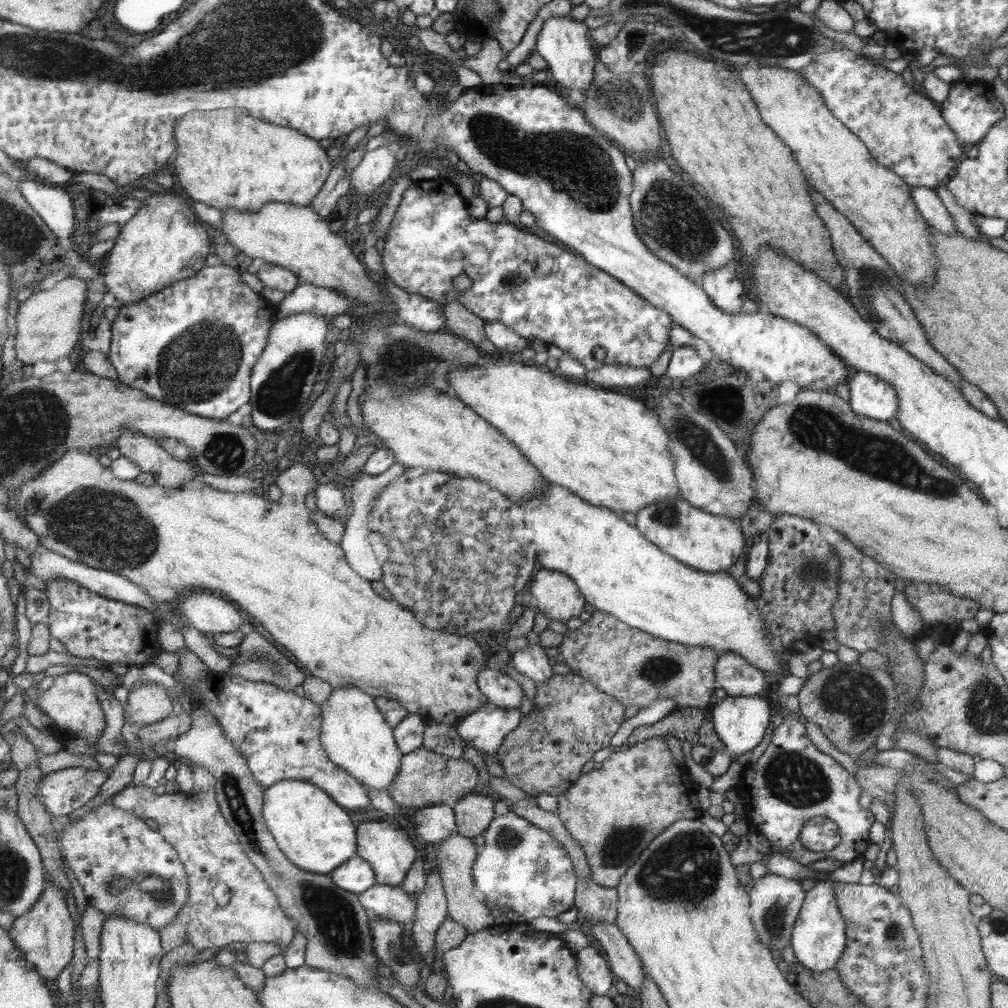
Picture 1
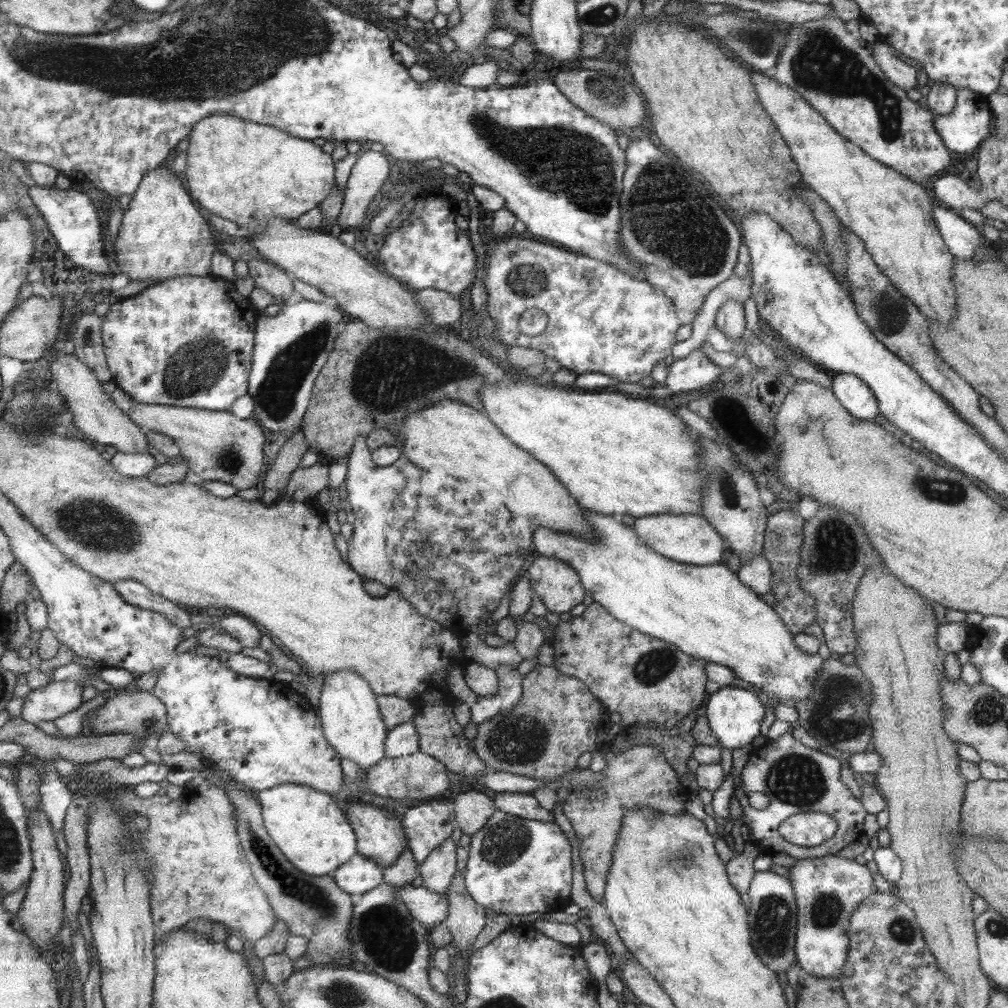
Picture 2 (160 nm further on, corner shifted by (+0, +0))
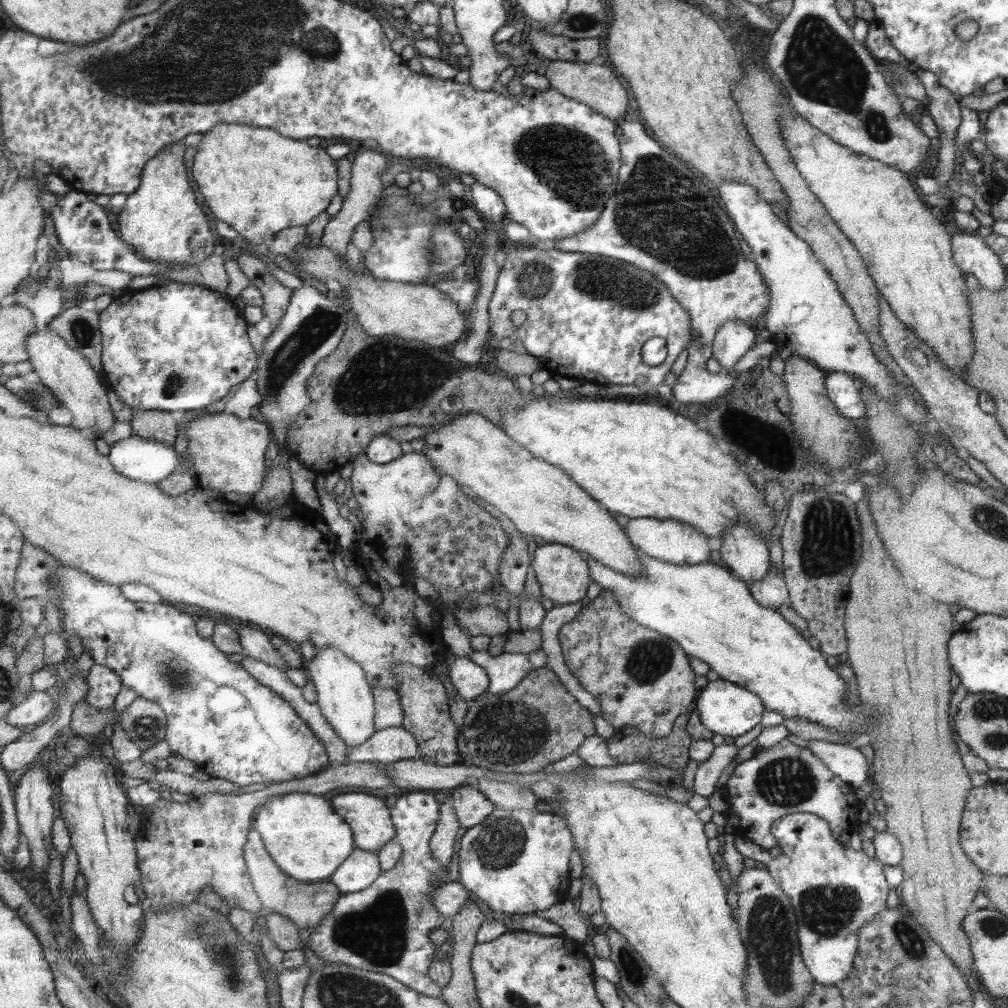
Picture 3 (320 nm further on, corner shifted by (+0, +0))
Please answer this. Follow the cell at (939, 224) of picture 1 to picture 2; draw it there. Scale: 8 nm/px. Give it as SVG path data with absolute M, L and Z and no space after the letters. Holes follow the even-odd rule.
M932 205L932 214L947 250L955 258L970 260L975 251L986 242L979 227L971 225L958 212L941 205Z

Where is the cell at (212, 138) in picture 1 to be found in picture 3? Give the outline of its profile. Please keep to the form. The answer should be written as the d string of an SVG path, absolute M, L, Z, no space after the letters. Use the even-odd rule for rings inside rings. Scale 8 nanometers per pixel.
M223 124L215 125L213 129L203 133L203 138L195 146L195 157L193 157L193 164L190 166L191 178L195 181L196 188L204 202L207 204L207 209L211 210L210 214L216 221L224 222L238 232L238 236L249 245L261 244L264 236L275 236L279 231L287 227L301 227L309 224L314 220L318 214L324 212L329 204L329 200L337 194L337 170L336 162L333 162L321 148L311 148L305 144L305 140L295 140L287 138L278 133L278 131L263 127L251 127L247 125L237 124Z

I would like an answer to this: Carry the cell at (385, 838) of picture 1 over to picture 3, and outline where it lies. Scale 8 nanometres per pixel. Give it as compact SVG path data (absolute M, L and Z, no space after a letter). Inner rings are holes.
M361 792L338 793L331 797L333 809L354 830L357 849L377 851L394 836L394 824L381 800Z

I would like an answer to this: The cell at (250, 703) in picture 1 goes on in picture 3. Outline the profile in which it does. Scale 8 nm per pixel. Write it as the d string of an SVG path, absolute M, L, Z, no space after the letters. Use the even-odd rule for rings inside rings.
M59 562L60 572L56 576L56 585L58 591L62 594L62 604L59 606L61 616L61 624L63 624L63 634L67 636L74 635L81 638L81 645L84 649L92 652L93 658L97 664L107 665L111 670L119 674L122 680L122 685L129 688L136 694L137 697L145 698L149 702L156 702L166 715L166 734L164 741L167 743L170 753L175 753L181 758L187 758L195 764L196 771L207 773L211 778L219 777L223 780L232 782L233 784L250 786L251 784L277 784L283 781L293 779L301 779L303 777L316 776L321 770L325 770L328 756L326 755L323 745L318 741L318 738L308 729L308 726L299 718L293 709L281 700L280 696L273 694L269 688L259 684L240 664L233 664L225 658L225 653L220 651L214 645L212 640L197 636L195 631L195 620L185 612L179 612L175 606L169 606L168 603L161 602L157 604L146 602L129 602L124 596L121 586L115 586L109 582L101 582L98 578L93 578L87 574L85 570L67 567Z

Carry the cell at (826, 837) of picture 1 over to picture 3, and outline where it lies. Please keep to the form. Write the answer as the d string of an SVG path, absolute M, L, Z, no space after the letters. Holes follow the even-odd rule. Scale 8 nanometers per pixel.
M791 813L779 817L773 822L770 833L778 839L779 854L771 857L769 852L757 844L734 837L735 849L741 856L761 862L768 871L769 877L778 883L790 899L798 926L798 945L804 966L814 983L830 986L840 984L853 969L854 958L858 952L858 929L867 924L873 917L885 910L885 898L889 894L889 886L883 878L881 864L877 860L865 856L861 849L853 850L843 846L833 835L829 823L815 814Z

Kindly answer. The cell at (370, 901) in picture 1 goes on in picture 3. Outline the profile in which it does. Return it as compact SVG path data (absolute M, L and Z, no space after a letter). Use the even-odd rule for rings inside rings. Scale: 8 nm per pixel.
M458 880L443 883L428 895L438 913L447 920L457 914L466 902L470 901L469 891Z

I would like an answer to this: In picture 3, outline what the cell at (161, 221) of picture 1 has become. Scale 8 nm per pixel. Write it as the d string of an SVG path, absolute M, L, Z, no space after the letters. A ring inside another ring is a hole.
M182 141L172 142L159 150L155 158L148 161L142 168L142 184L133 193L125 196L123 210L117 214L117 224L120 227L119 234L123 242L133 247L134 253L139 253L152 263L164 264L197 264L211 255L213 250L213 234L211 228L203 216L203 210L195 202L195 194L189 186L187 173L183 168L183 153L186 146Z

